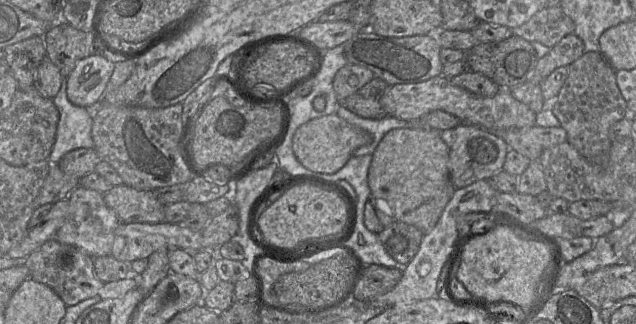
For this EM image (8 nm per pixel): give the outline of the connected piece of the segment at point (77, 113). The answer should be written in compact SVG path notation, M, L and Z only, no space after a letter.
M67 77L52 99L59 111L56 139L48 160L59 163L62 157L78 148L94 148L92 139L93 110L71 103L67 97Z

